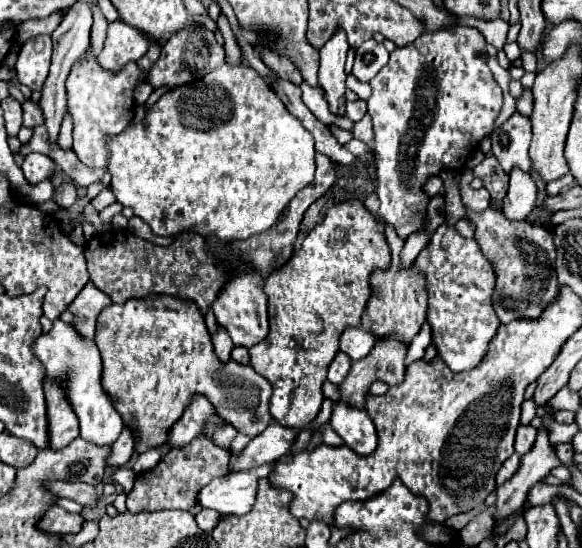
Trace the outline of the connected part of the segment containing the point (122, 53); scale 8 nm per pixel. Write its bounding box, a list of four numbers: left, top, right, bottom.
[98,20,150,74]

